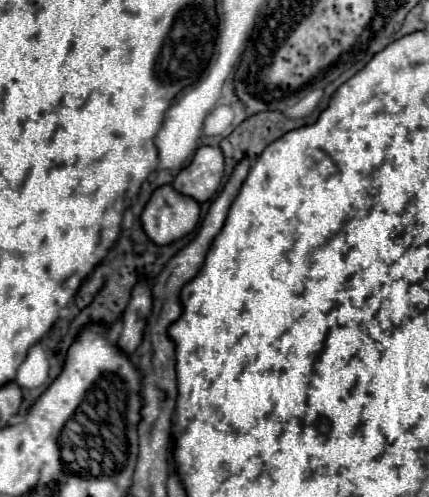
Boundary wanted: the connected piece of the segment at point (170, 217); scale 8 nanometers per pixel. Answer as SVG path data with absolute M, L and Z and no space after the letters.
M172 186L158 188L142 212L142 228L158 246L166 246L184 238L196 228L198 220L198 202L178 196Z

